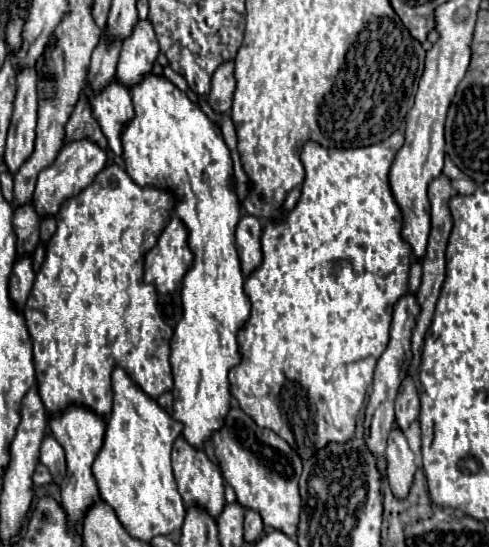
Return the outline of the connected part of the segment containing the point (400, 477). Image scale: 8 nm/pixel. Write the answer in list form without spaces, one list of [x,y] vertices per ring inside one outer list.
[[[394,428],[390,432],[386,458],[388,458],[386,476],[388,476],[390,490],[396,498],[406,498],[406,494],[410,492],[410,486],[414,482],[416,464],[414,464],[414,452],[408,448],[408,442],[406,442],[402,430],[398,430],[398,428]]]

